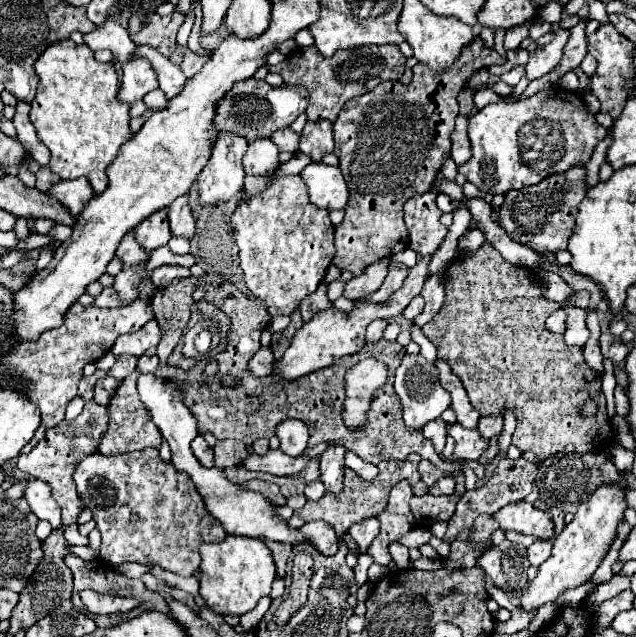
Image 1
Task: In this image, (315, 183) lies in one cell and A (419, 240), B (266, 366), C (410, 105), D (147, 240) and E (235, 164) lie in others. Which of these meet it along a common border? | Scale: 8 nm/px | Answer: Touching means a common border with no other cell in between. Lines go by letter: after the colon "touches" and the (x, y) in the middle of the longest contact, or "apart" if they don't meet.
A: apart
B: apart
C: touches (347, 186)
D: apart
E: apart

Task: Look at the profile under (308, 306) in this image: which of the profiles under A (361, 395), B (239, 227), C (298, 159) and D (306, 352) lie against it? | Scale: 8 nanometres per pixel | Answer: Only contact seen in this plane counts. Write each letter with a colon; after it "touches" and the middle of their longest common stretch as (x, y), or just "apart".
A: apart
B: touches (310, 293)
C: apart
D: touches (318, 312)

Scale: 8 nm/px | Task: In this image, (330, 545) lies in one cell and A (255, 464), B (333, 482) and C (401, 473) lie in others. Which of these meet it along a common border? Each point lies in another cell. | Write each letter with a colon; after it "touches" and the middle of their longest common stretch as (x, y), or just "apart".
A: apart
B: apart
C: touches (326, 522)

